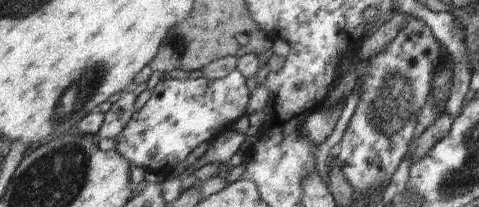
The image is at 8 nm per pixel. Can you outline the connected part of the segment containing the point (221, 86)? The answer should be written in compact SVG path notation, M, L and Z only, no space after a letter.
M238 69L221 79L165 79L159 81L151 90L149 100L137 112L132 114L128 124L114 138L115 150L119 151L133 168L140 166L145 171L156 174L171 174L178 164L199 144L212 142L246 113L246 105L251 95L246 87L246 79Z

